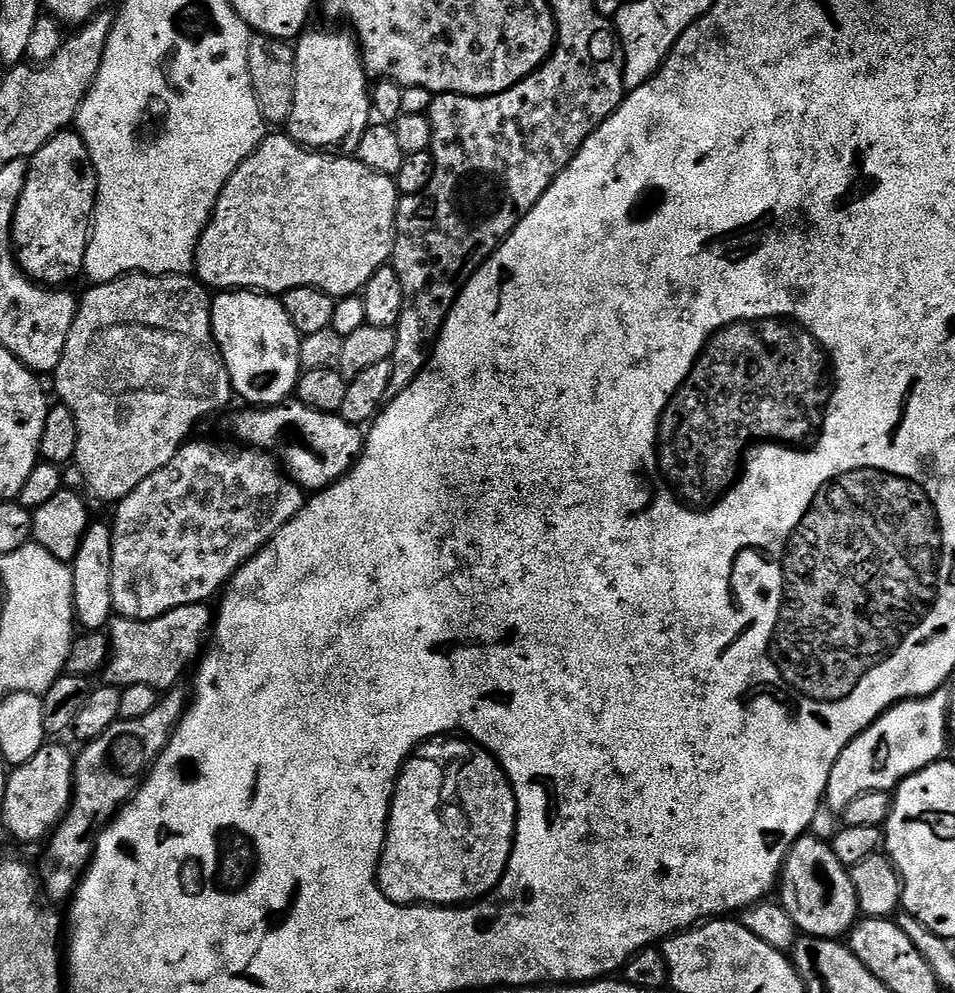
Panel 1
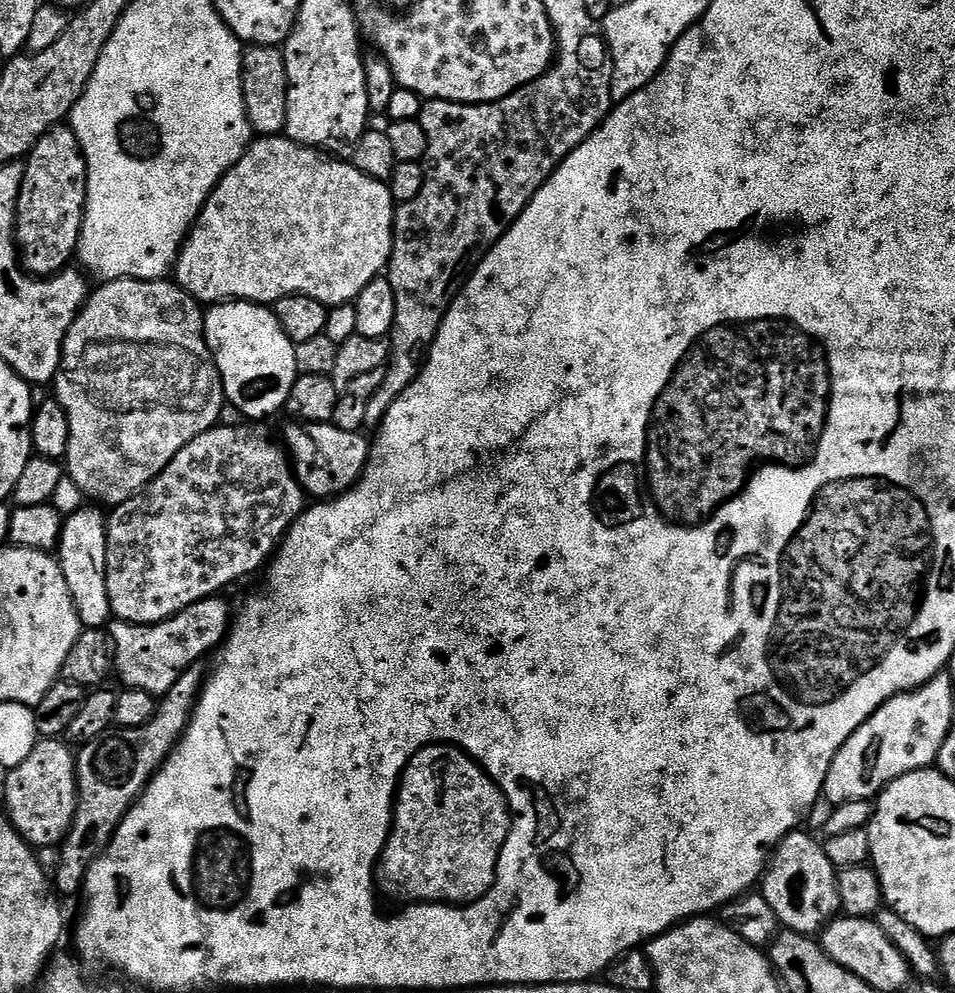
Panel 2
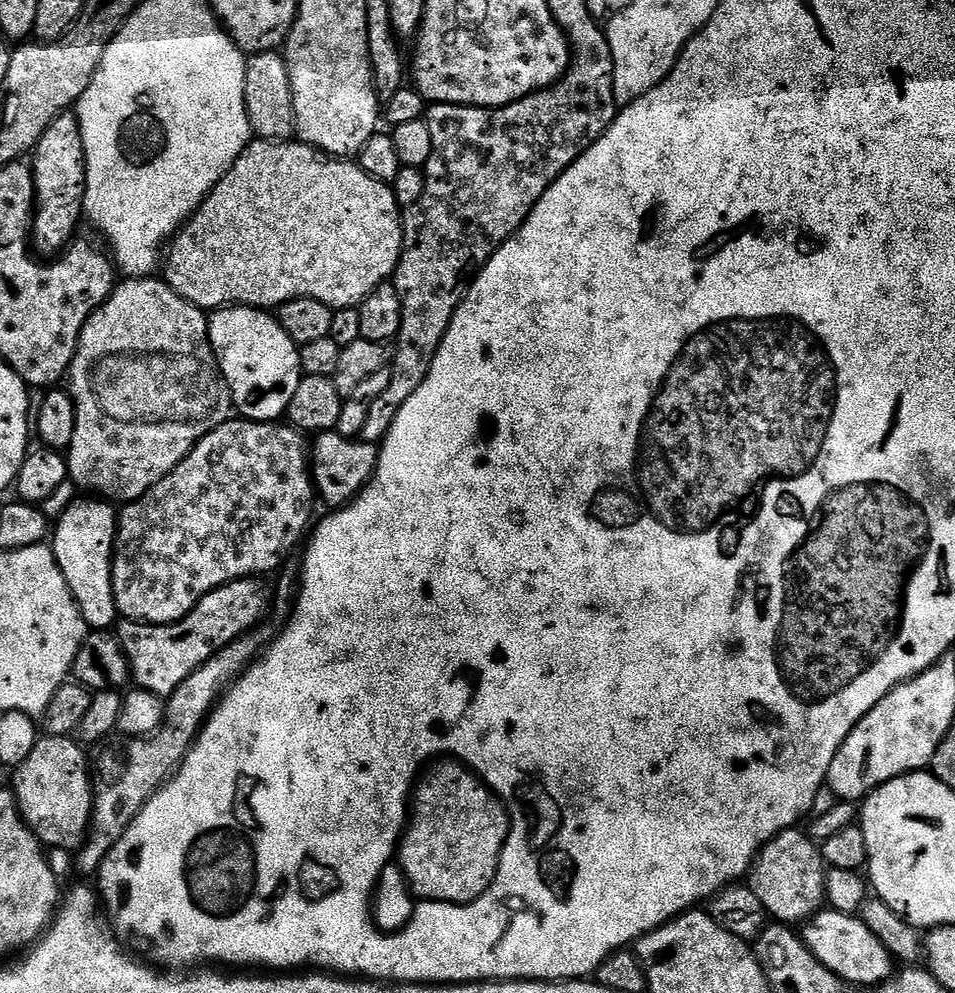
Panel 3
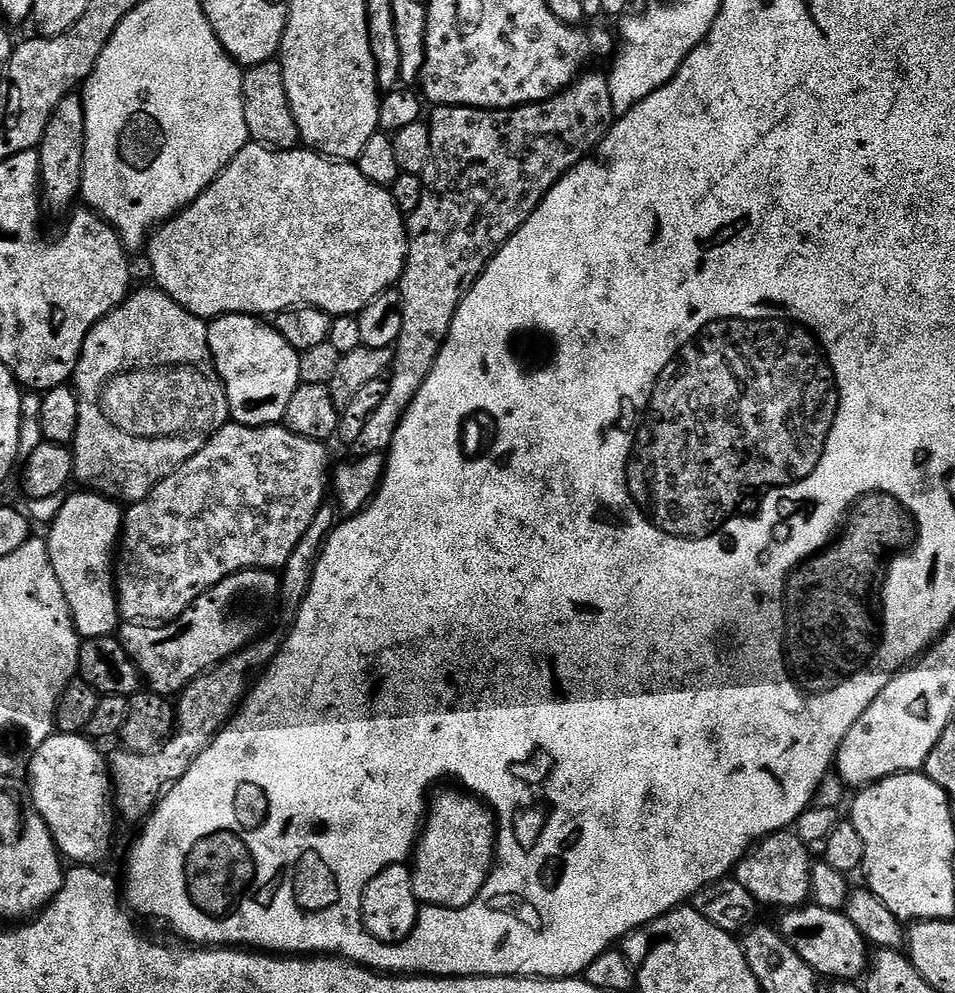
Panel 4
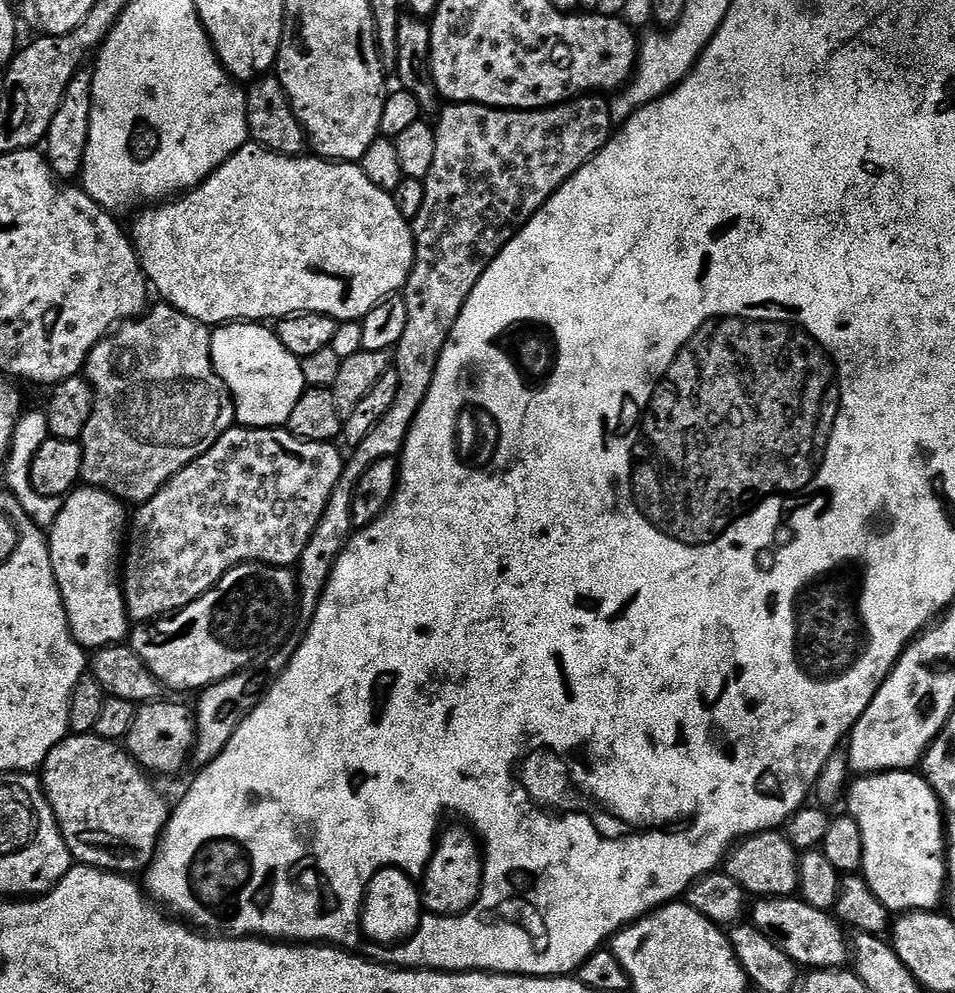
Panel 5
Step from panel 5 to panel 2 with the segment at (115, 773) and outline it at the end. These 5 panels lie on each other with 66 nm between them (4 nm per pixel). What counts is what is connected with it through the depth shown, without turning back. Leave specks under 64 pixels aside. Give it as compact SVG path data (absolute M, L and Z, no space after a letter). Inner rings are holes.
M60 738L37 739L30 758L21 760L18 767L11 769L5 776L8 777L4 780L4 804L8 807L6 814L13 826L33 848L43 850L43 848L54 847L55 849L76 823L78 791L76 788L76 756L73 749Z

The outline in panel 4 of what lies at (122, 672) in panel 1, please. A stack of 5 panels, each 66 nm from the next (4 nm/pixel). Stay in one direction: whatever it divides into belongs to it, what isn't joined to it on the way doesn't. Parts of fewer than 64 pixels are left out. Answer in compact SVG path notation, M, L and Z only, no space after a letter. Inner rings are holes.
M247 568L218 582L174 621L121 623L118 639L139 666L147 687L168 698L257 639L269 627L268 612L277 611L279 598L280 578L275 571Z

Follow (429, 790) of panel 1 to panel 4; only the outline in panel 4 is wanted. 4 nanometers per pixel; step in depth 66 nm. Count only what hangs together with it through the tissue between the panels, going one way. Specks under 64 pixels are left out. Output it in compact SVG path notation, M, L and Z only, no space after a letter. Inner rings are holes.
M454 788L435 795L412 864L414 894L419 903L452 909L469 905L495 867L497 831L494 811L471 793Z

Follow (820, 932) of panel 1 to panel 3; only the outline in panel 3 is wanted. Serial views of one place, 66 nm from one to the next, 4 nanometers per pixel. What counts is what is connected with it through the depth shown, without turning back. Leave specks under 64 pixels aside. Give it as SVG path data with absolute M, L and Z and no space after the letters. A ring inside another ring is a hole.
M799 827L787 828L765 844L746 880L747 887L762 898L762 906L769 917L789 926L811 920L821 911L828 890L828 872L821 849L807 831L800 831Z

